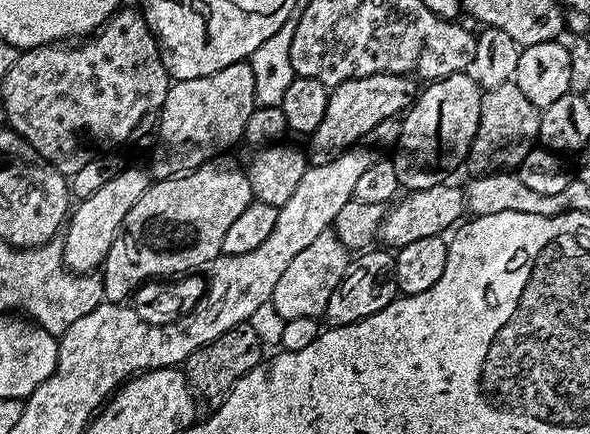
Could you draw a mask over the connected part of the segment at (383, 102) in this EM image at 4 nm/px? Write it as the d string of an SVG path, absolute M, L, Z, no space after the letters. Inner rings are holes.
M372 74L366 78L347 78L340 81L330 93L327 112L319 128L308 135L307 158L312 165L327 164L345 150L369 138L373 129L387 118L394 118L406 109L410 101L408 77L399 74Z

